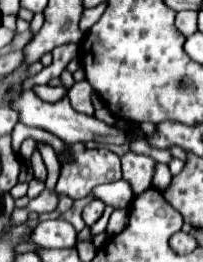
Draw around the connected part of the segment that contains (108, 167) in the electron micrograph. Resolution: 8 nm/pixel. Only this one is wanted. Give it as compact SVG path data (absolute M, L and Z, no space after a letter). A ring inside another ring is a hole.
M71 144L75 162L61 166L57 192L73 200L85 198L99 184L121 180L121 158L111 150L89 150L83 144Z

